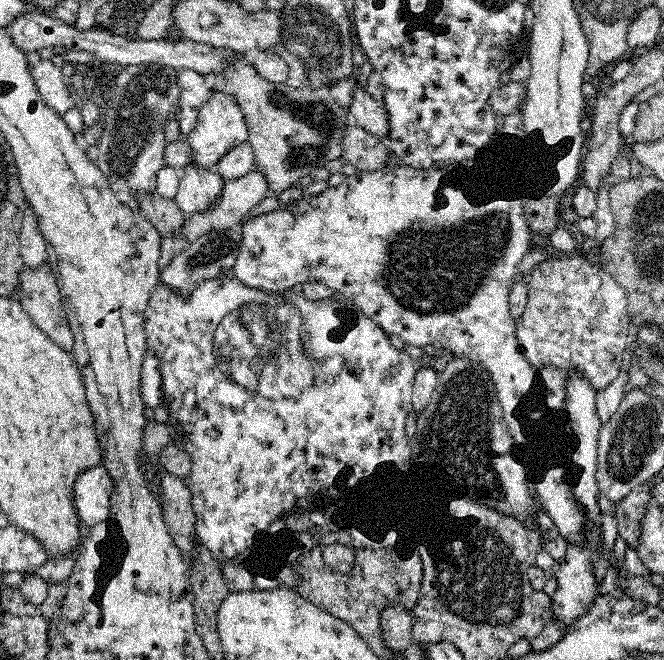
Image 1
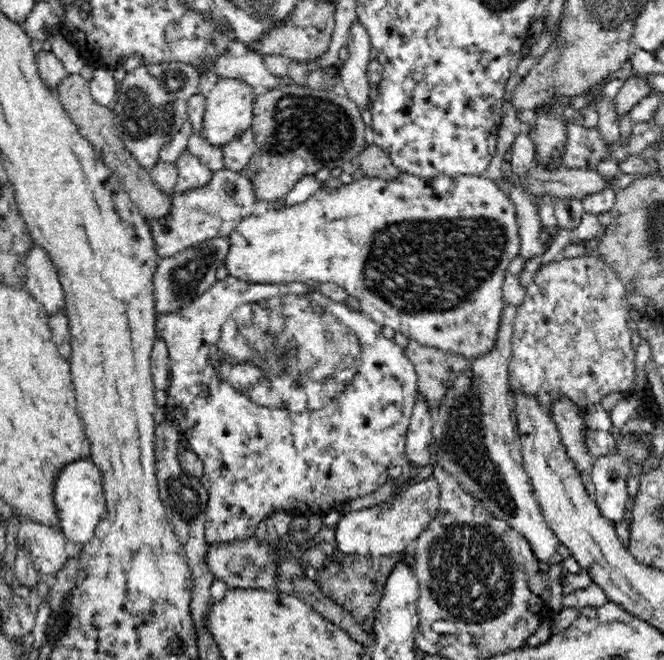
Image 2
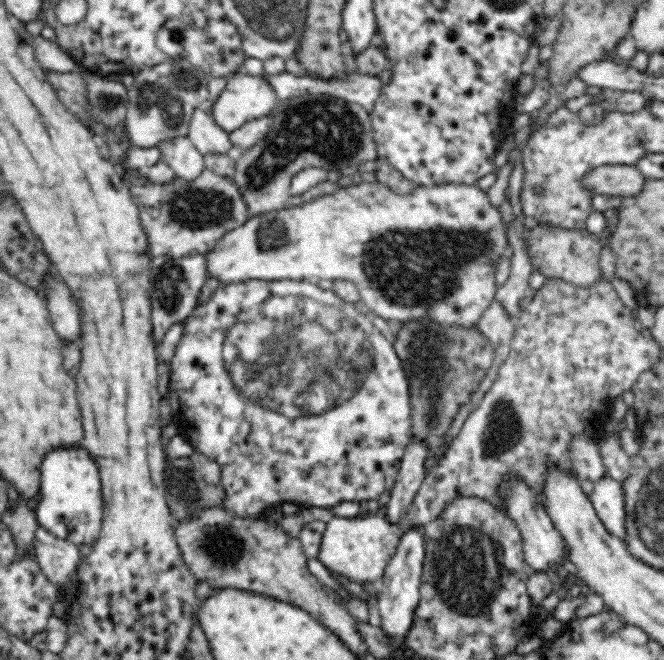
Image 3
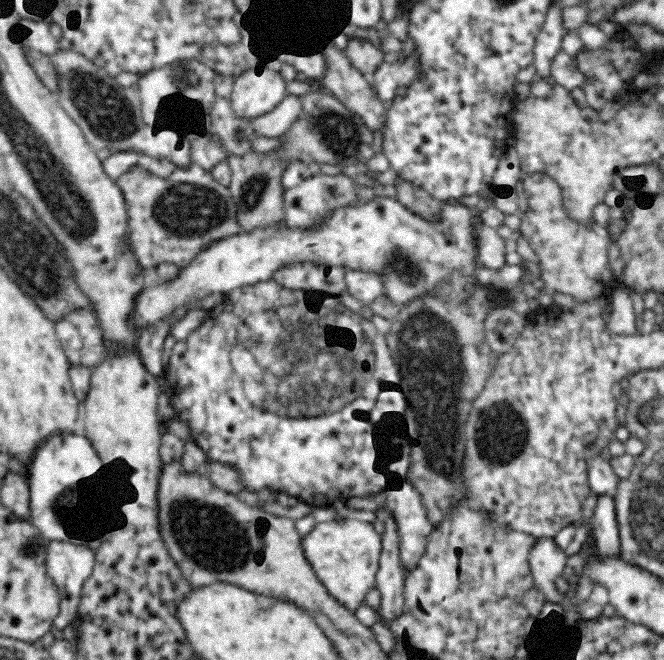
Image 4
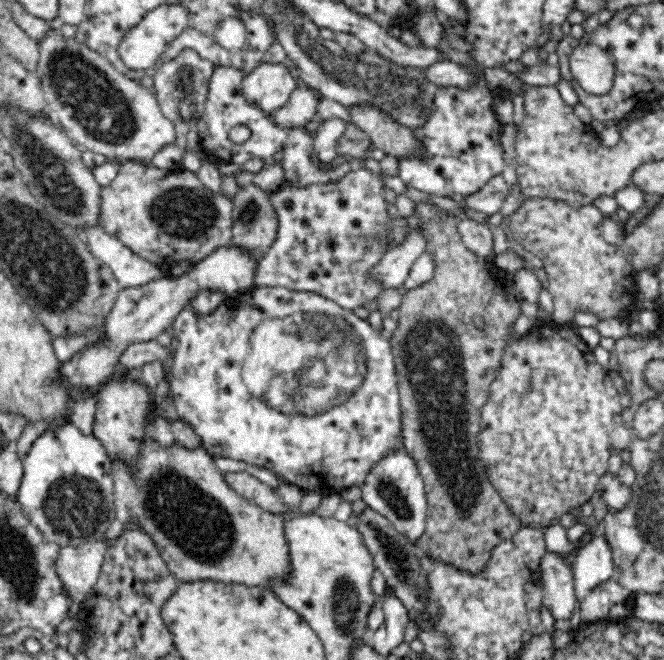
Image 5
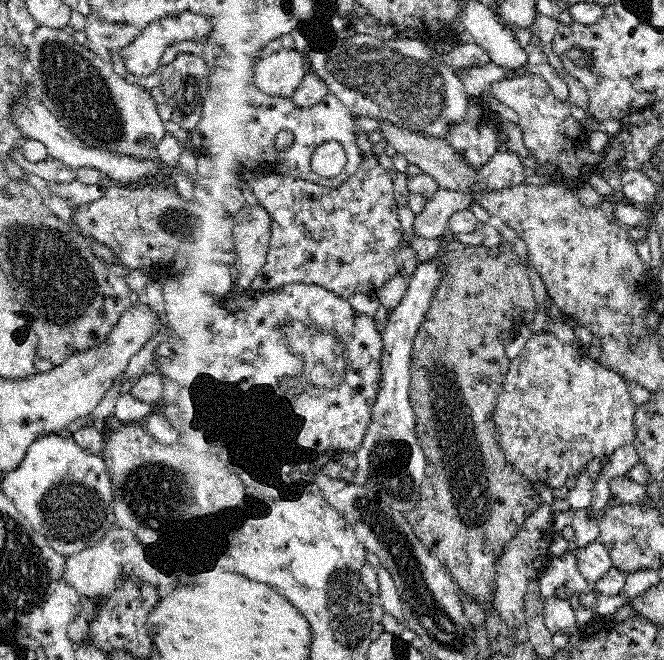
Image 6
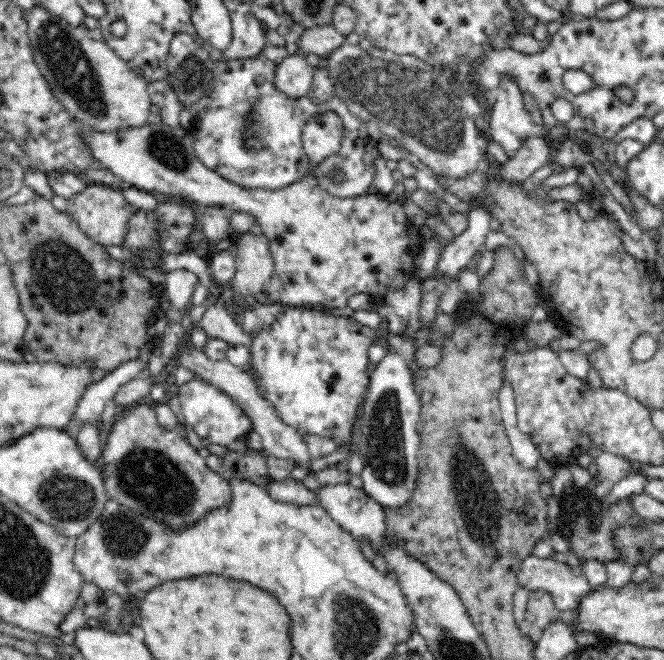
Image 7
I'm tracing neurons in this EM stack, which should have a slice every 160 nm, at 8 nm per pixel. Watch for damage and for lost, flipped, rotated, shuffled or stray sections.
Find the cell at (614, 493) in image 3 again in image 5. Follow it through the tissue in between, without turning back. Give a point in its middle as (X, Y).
(594, 563)

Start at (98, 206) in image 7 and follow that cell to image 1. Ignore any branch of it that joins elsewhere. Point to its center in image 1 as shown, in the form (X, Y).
(239, 197)

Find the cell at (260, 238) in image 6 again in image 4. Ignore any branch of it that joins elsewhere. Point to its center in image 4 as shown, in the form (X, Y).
(328, 133)

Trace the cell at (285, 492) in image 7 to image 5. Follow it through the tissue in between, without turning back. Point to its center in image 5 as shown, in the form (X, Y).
(247, 487)

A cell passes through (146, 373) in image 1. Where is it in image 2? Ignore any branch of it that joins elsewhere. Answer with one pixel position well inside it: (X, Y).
(161, 370)

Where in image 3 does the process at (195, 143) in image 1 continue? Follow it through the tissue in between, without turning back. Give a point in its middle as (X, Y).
(245, 99)

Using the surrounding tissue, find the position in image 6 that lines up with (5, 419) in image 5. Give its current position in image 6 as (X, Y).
(5, 428)

